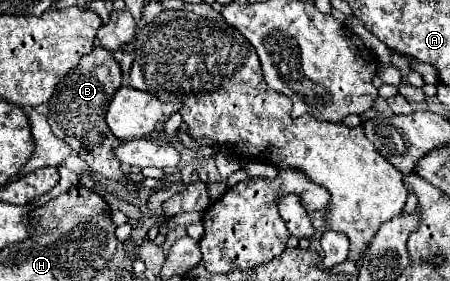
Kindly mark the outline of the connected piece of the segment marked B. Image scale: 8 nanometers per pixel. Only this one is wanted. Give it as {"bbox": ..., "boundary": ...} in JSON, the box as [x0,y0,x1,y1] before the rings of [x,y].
{"bbox":[48,47,132,185],"boundary":[[[94,47],[92,53],[80,59],[80,65],[74,67],[54,89],[52,99],[48,101],[50,111],[48,111],[48,123],[60,139],[64,139],[78,155],[88,163],[88,167],[106,177],[114,179],[118,183],[130,185],[132,181],[124,171],[120,169],[120,161],[114,157],[114,149],[122,145],[118,137],[112,135],[112,131],[106,125],[106,111],[108,105],[116,93],[116,89],[122,85],[122,71],[112,53],[108,53],[102,47]]]}

